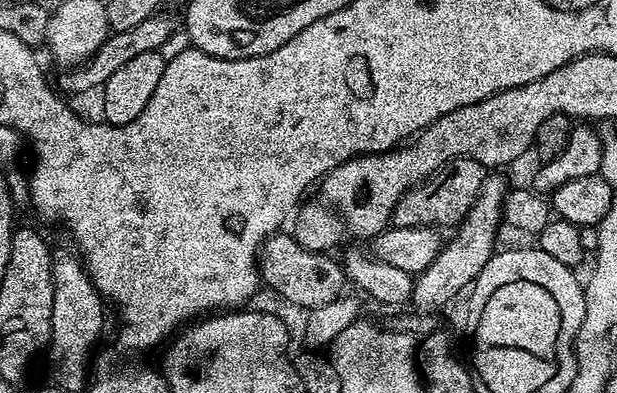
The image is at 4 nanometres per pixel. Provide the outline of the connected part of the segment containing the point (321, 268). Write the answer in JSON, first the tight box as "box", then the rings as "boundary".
{"box":[258,230,348,310],"boundary":[[[279,230],[274,235],[268,237],[262,248],[258,251],[258,274],[263,285],[266,284],[279,296],[282,300],[287,300],[290,304],[295,304],[298,308],[311,310],[324,306],[326,303],[332,302],[334,299],[343,295],[344,289],[347,287],[348,281],[341,263],[334,261],[333,255],[325,252],[309,252],[306,248],[301,248],[295,242],[293,235],[289,231]]]}

